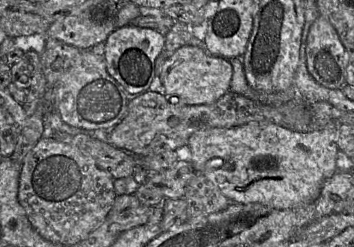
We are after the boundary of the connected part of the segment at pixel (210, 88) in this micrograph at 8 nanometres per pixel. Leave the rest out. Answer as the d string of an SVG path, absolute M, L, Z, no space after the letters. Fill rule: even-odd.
M182 46L164 61L160 74L162 92L170 104L210 104L229 91L232 71L229 60L209 54L203 46Z

